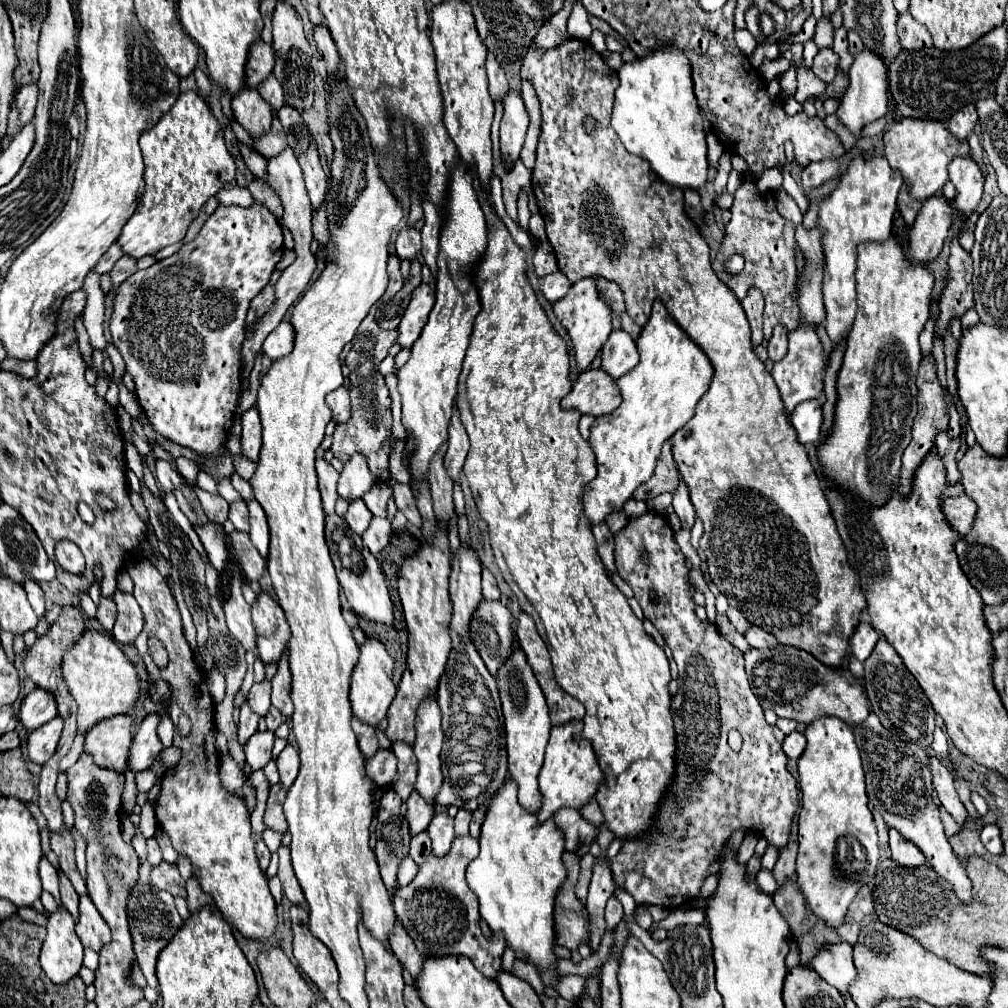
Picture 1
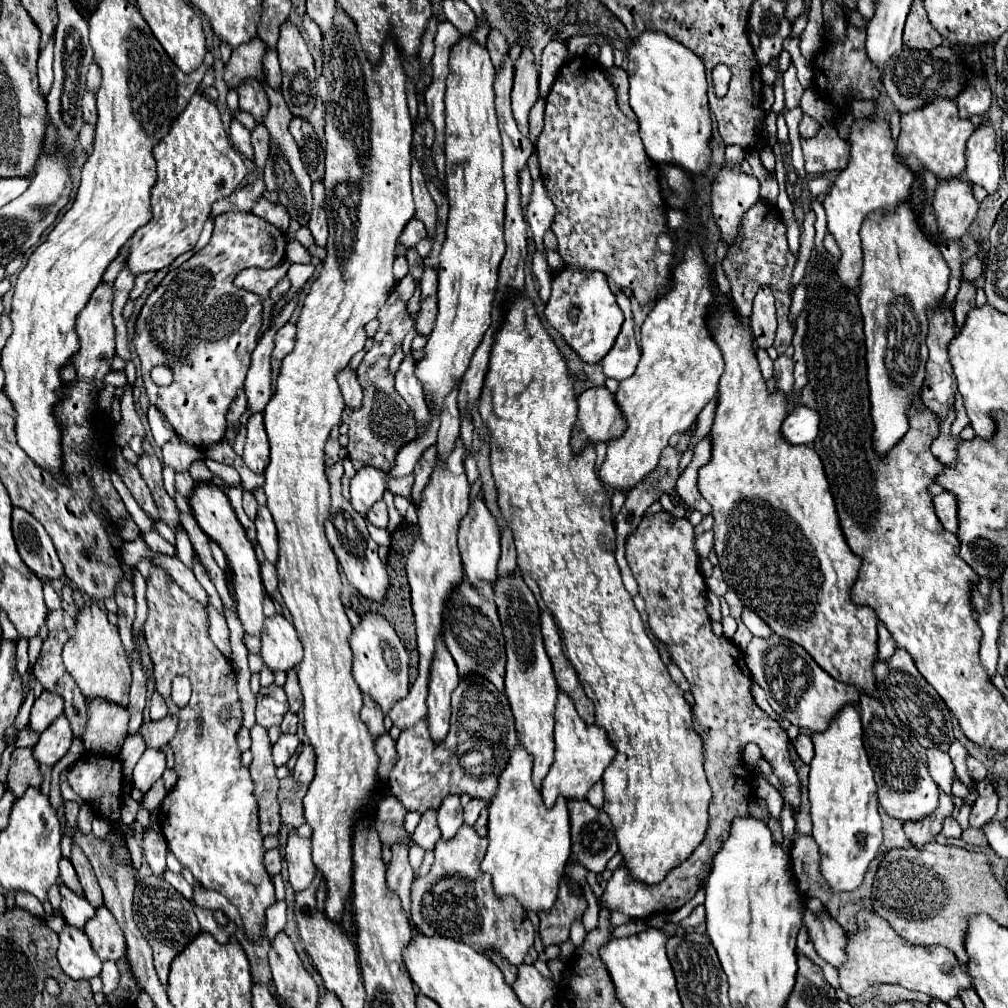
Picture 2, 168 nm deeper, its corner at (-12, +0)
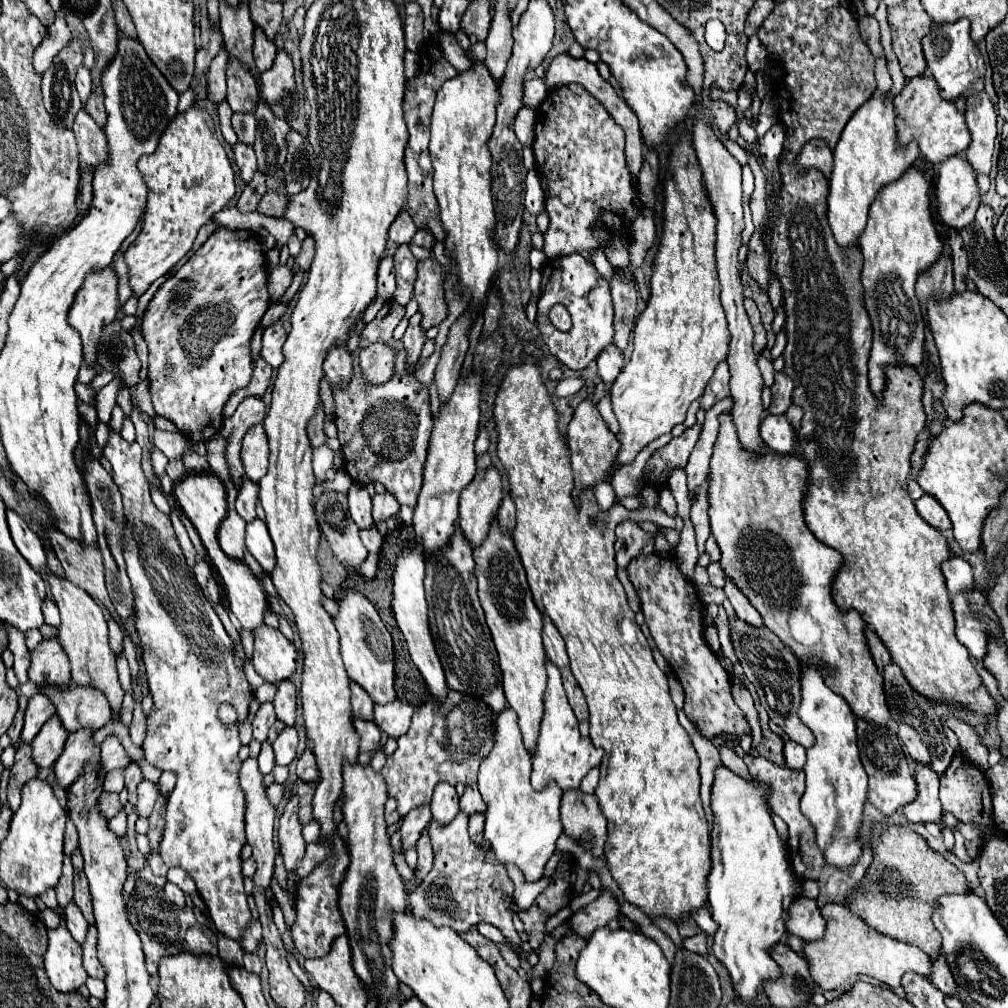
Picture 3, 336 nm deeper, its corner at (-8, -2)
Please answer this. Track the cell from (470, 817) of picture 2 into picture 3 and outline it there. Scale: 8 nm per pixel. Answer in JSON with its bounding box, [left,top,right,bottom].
[460,783,486,815]

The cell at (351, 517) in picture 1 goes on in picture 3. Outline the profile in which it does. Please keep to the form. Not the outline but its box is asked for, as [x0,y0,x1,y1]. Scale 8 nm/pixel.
[372,491,400,521]

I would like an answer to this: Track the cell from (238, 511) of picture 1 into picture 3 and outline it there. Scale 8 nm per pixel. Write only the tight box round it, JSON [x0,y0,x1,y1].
[236,479,258,523]

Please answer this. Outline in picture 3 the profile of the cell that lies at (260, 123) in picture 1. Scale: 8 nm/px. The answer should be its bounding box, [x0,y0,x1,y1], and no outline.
[228,55,260,113]

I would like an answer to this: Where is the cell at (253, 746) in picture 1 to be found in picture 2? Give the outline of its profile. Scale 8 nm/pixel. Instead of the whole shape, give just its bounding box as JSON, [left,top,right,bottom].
[272,735,298,765]

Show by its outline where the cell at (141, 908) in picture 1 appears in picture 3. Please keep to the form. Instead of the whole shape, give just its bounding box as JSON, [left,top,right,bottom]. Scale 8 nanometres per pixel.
[128,879,196,981]

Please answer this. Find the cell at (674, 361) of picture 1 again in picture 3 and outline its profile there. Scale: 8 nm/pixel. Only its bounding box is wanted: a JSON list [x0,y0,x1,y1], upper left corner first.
[610,135,728,463]

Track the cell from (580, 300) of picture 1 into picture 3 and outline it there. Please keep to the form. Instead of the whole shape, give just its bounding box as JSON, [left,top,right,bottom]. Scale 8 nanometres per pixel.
[538,253,614,371]

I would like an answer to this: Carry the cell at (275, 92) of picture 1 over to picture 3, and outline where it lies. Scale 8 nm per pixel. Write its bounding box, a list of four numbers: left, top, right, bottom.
[252,27,276,73]

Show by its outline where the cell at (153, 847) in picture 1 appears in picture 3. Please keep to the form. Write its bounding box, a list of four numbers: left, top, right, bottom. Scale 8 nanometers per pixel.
[148,853,168,877]

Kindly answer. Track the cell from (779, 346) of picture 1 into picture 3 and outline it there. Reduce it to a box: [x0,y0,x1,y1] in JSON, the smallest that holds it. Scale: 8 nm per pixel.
[770,373,792,415]

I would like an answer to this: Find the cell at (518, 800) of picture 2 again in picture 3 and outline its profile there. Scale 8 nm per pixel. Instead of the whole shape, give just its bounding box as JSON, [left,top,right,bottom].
[478,707,562,881]

